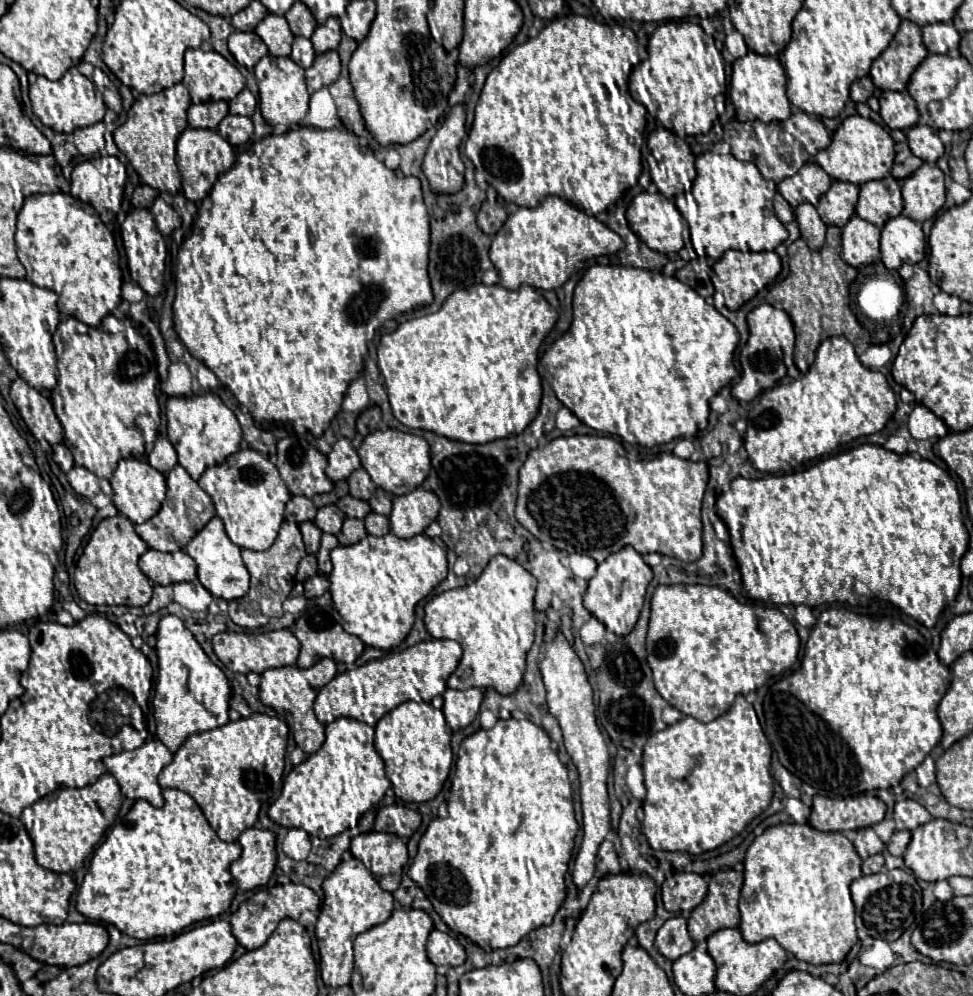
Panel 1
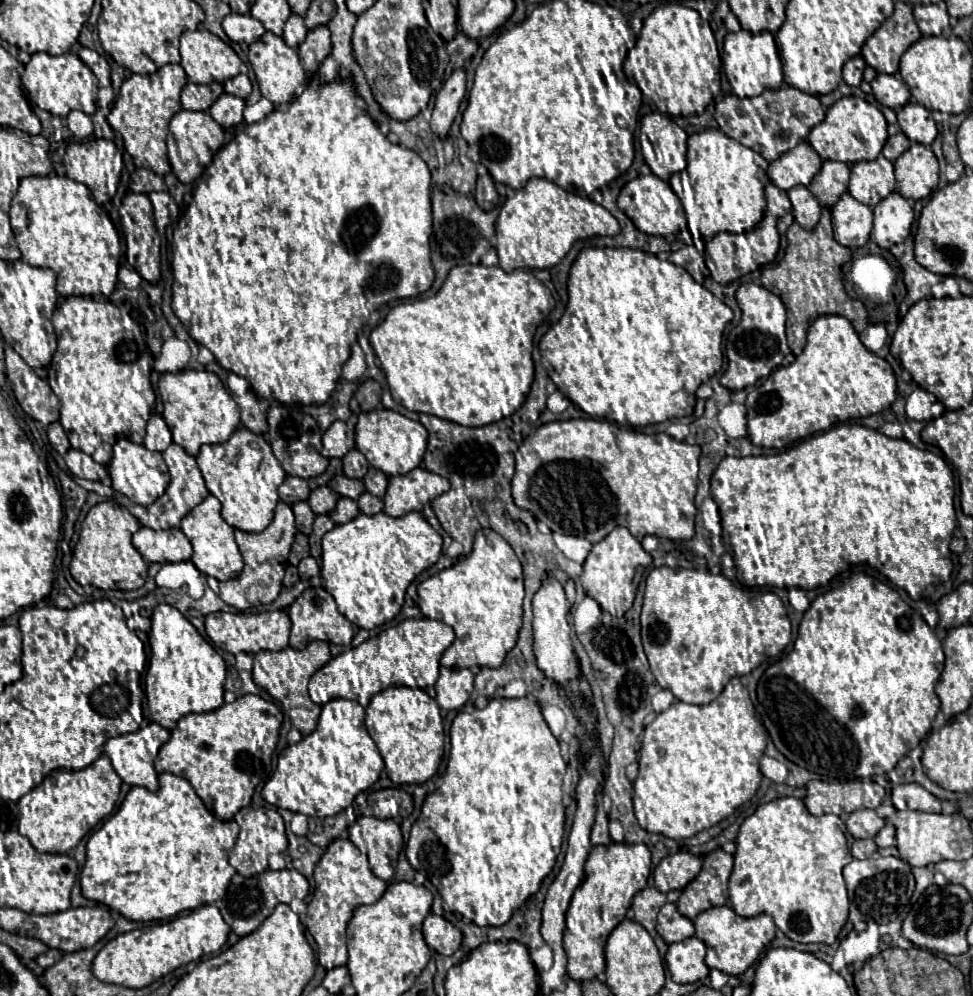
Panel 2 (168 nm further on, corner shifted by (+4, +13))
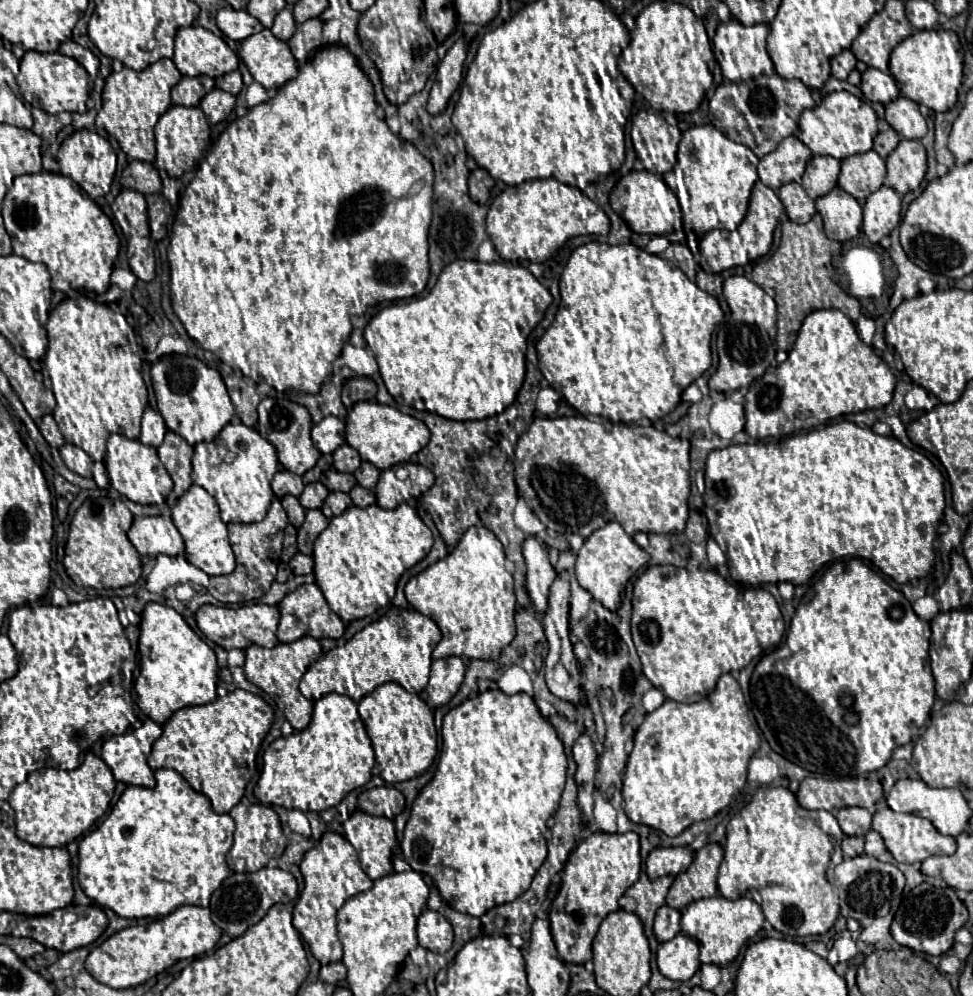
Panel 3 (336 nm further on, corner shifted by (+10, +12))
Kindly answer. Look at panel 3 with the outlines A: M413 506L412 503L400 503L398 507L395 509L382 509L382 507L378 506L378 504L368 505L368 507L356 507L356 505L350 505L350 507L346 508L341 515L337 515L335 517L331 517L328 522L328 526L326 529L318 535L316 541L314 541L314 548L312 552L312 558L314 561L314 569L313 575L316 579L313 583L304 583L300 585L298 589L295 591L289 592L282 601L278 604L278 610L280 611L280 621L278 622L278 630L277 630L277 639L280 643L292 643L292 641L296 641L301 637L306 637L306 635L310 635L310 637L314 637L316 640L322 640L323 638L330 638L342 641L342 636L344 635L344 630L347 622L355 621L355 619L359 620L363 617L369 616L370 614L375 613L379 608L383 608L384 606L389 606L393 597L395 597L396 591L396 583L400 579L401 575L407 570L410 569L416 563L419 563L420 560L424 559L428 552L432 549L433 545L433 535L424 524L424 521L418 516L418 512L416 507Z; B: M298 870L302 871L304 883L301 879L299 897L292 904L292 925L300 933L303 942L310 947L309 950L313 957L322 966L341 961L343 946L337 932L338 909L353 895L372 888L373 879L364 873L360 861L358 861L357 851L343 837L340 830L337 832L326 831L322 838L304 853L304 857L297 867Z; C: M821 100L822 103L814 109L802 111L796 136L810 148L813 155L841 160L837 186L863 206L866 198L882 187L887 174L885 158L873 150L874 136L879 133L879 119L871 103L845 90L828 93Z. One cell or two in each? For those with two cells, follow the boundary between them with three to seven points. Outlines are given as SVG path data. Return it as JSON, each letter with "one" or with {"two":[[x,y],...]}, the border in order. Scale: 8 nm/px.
{"A":{"two":[[315,582],[329,607],[345,623]]},"B":"one","C":{"two":[[872,150],[856,152],[845,156],[841,160]]}}

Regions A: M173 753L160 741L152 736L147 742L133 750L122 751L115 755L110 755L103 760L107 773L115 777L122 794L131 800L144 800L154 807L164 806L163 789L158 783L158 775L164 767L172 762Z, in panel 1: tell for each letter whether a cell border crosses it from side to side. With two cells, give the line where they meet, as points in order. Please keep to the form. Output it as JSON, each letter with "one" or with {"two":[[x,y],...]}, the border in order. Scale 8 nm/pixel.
{"A":"one"}

